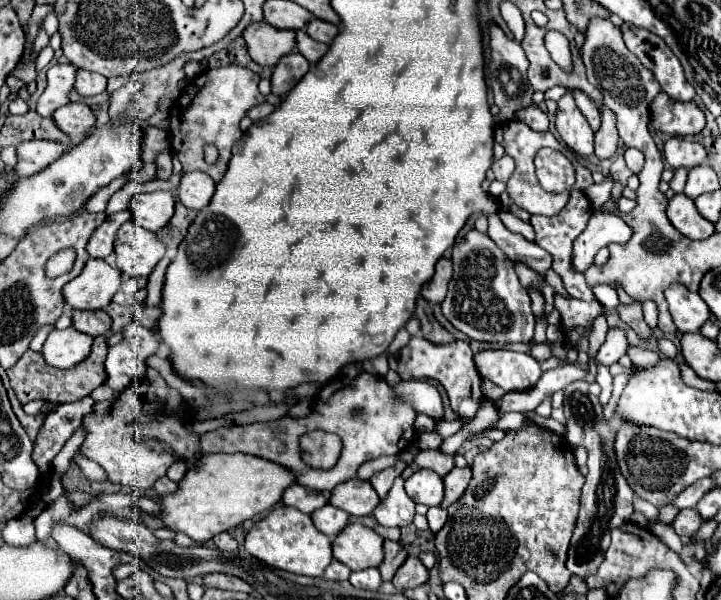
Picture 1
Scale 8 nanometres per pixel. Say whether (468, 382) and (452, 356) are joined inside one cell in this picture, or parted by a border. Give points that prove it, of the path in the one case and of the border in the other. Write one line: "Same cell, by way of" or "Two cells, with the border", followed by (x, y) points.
Same cell, by way of (460, 370)

